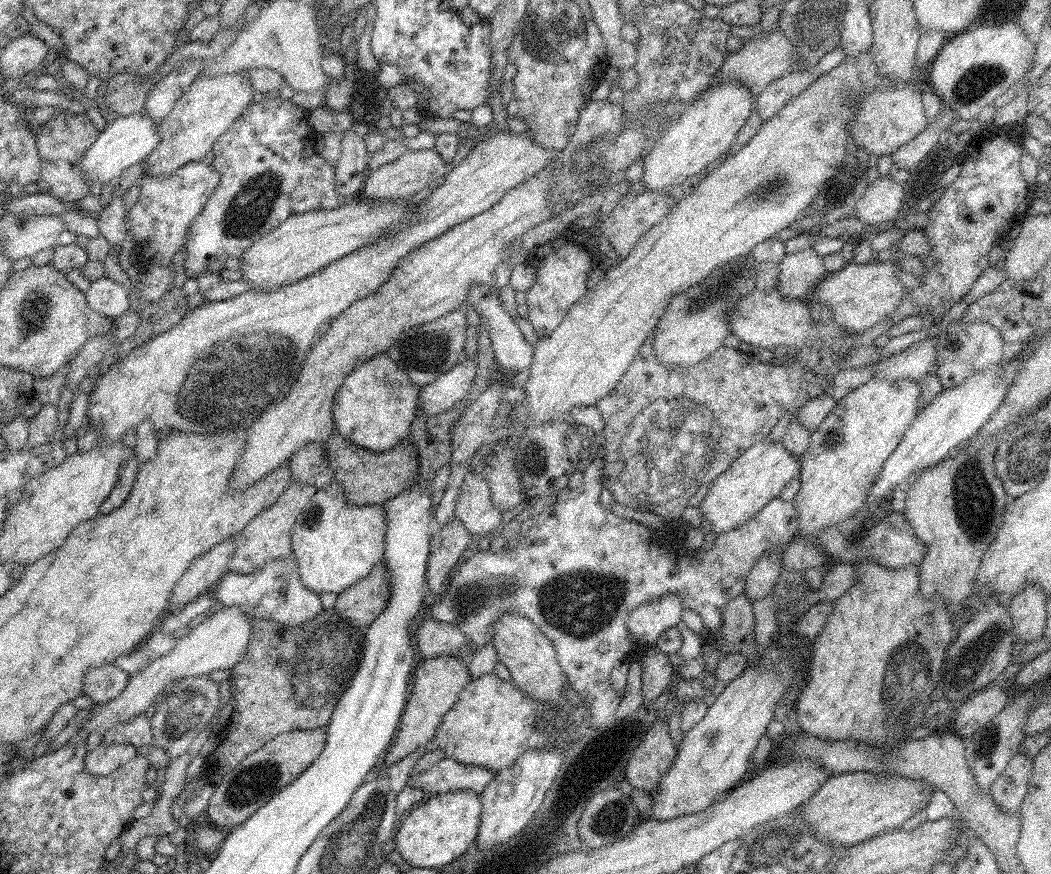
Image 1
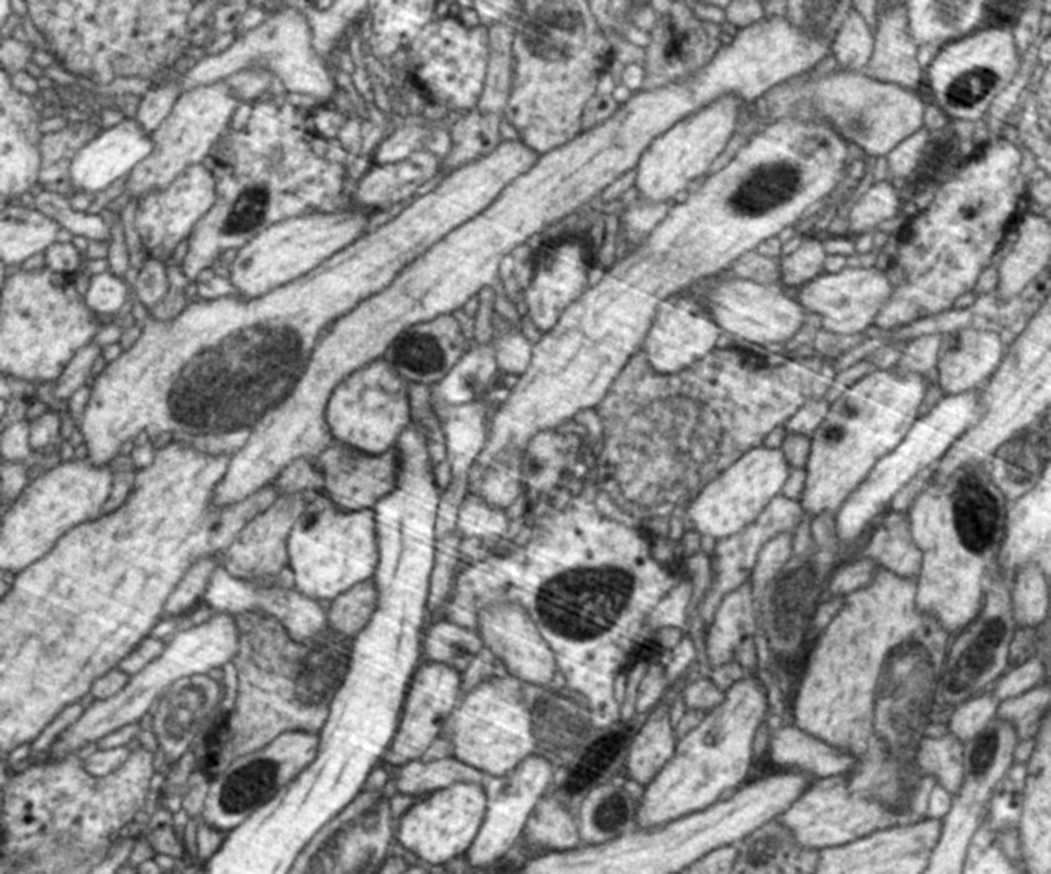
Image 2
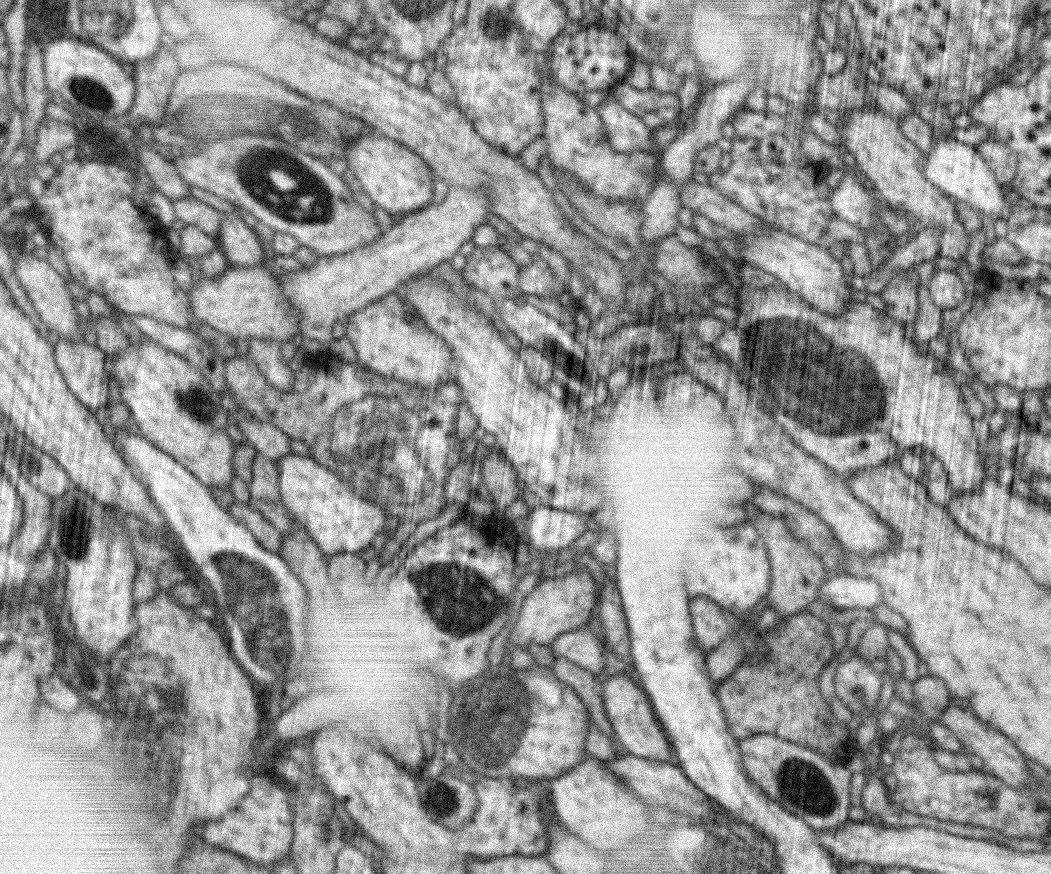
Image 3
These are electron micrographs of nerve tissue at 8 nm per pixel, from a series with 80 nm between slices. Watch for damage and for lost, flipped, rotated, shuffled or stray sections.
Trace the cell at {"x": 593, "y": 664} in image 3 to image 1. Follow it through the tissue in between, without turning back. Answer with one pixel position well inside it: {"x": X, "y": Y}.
{"x": 433, "y": 638}

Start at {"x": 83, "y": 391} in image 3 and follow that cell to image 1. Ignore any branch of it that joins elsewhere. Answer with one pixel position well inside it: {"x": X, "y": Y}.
{"x": 963, "y": 348}

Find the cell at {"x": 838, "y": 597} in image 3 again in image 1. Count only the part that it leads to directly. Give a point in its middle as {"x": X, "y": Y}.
{"x": 275, "y": 594}

